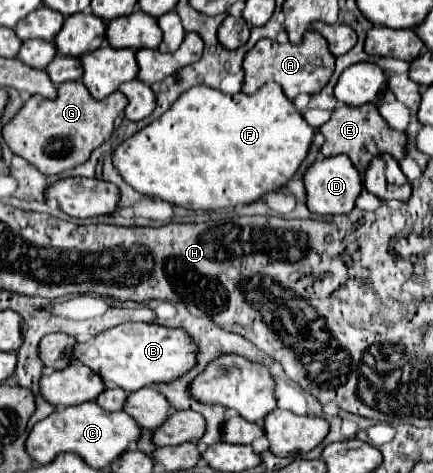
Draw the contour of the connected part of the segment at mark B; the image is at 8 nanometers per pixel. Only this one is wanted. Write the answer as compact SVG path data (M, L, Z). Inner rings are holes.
M125 322L99 332L91 342L75 344L71 358L95 370L95 374L99 374L107 386L119 386L125 392L135 392L143 386L171 382L185 374L195 364L195 350L193 340L179 328L171 330L159 324Z

